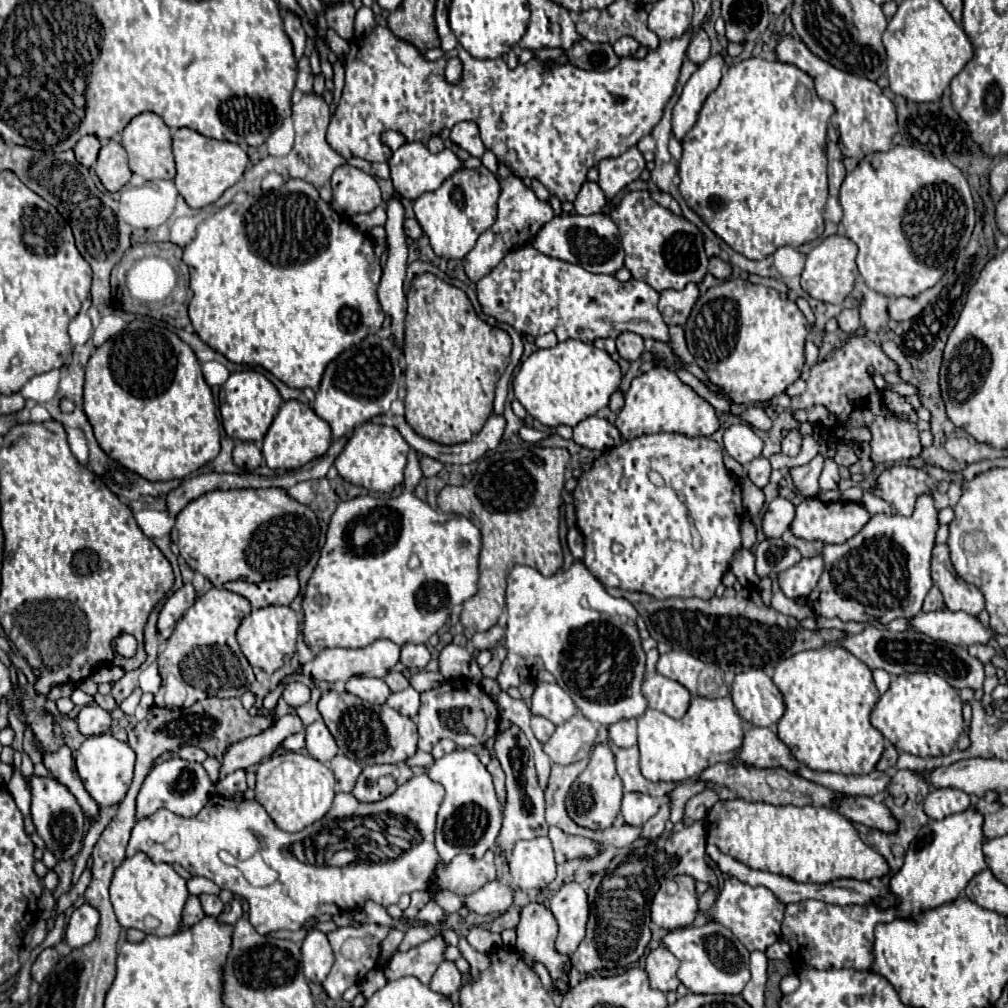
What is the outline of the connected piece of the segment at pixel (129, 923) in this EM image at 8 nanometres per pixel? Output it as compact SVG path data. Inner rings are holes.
M144 852L126 858L122 866L118 866L118 870L114 872L112 886L110 886L110 900L114 904L118 922L126 930L136 928L142 932L152 932L156 936L170 936L180 930L182 912L188 896L190 894L186 890L186 880L178 876L170 864L166 862L154 864ZM144 920L158 920L160 924L156 930L146 930Z

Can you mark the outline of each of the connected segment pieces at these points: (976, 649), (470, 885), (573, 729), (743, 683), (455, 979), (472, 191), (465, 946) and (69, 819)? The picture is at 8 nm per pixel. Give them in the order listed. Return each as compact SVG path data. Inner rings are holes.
M974 644L974 646L968 648L968 652L970 652L974 658L978 658L980 662L984 662L984 664L990 662L990 660L997 655L997 652L994 652L994 648L988 646L988 644Z
M492 852L484 854L480 860L468 858L468 854L460 854L460 858L454 858L448 866L440 866L438 862L432 876L432 888L446 888L454 894L472 894L492 880L496 880Z
M582 714L572 716L564 724L556 726L550 740L544 744L544 752L556 764L572 764L588 756L598 736L596 724Z
M748 670L732 684L732 702L738 714L752 726L772 726L784 714L784 700L764 670Z
M442 962L430 982L430 988L440 994L454 994L462 986L462 974L454 966L454 962Z
M484 166L470 170L462 168L446 178L438 190L422 194L414 202L414 214L428 236L434 254L444 260L462 260L476 246L478 236L492 226L498 194L500 186L496 176Z
M460 938L458 948L460 948L462 956L464 956L464 958L468 960L468 964L470 964L470 976L476 978L476 974L478 974L480 970L484 970L484 966L488 966L488 958L486 958L486 954L476 952L476 950L466 942L466 938Z
M32 778L32 822L56 860L72 860L82 848L84 812L68 788L52 778Z

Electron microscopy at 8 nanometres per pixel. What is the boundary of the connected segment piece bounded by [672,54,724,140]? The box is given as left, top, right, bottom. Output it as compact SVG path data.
M710 56L704 64L698 66L698 70L690 76L686 82L680 100L676 102L672 110L672 136L676 140L682 140L686 132L696 124L700 108L710 92L714 92L722 78L724 60L722 56Z

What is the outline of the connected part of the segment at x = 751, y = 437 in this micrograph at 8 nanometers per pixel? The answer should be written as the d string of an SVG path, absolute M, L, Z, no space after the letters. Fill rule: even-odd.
M732 424L724 432L724 450L742 466L762 454L762 440L748 424Z

